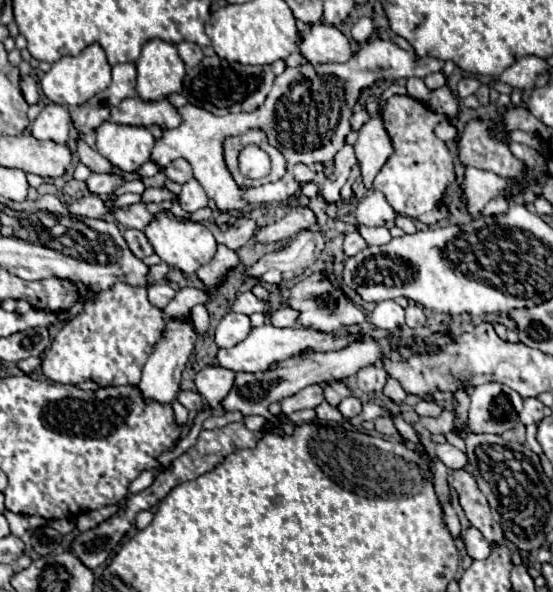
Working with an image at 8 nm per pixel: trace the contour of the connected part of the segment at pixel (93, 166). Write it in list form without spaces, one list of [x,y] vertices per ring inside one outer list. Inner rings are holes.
[[[78,140],[78,154],[80,154],[80,162],[86,164],[92,172],[96,172],[96,174],[114,174],[112,164],[82,140]]]

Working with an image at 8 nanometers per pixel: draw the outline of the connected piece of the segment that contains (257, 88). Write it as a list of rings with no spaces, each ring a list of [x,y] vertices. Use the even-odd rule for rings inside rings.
[[[206,56],[196,68],[186,68],[182,94],[190,104],[204,108],[216,116],[224,116],[228,112],[252,112],[256,106],[264,102],[274,78],[284,70],[286,70],[284,60],[266,66],[244,66],[218,60],[218,56]]]

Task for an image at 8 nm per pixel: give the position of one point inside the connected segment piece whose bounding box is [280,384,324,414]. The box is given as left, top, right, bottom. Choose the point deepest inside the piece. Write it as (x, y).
(311, 396)

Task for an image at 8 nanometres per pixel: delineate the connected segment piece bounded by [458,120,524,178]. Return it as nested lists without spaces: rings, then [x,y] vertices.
[[[472,120],[466,124],[458,138],[458,152],[466,166],[490,170],[504,178],[518,178],[524,170],[522,162],[512,156],[510,148],[490,136],[488,122],[484,120]]]

